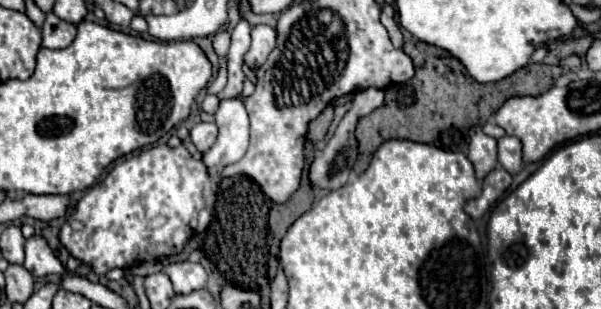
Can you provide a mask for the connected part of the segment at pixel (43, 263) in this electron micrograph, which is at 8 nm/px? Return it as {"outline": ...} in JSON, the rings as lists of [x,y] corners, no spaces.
{"outline":[[[40,235],[26,241],[26,263],[24,263],[24,267],[34,277],[46,277],[46,275],[54,275],[54,273],[64,275],[66,273],[62,263],[54,257],[52,249],[48,247],[48,243]]]}

